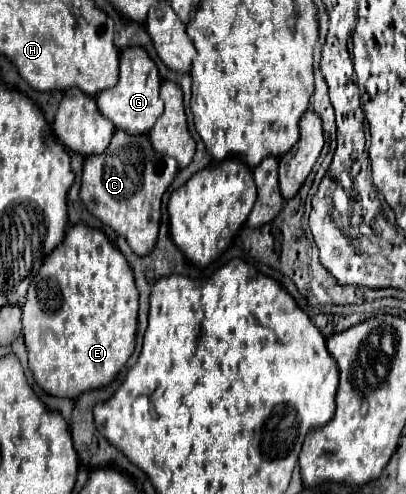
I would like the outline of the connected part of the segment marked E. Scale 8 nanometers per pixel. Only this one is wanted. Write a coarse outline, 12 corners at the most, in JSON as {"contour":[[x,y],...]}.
{"contour":[[71,226],[23,304],[49,396],[111,384],[135,350],[133,272]]}

